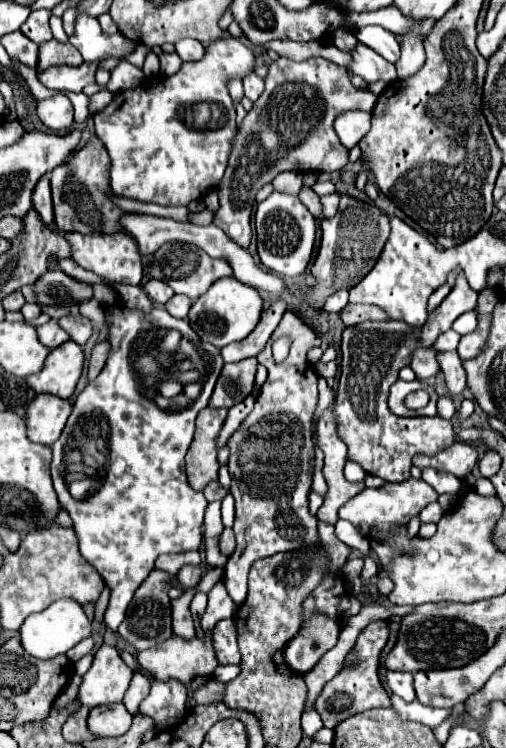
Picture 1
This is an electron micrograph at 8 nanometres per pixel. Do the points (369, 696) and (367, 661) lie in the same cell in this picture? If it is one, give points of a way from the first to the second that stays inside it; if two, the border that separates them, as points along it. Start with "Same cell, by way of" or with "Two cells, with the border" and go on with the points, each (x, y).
Same cell, by way of (374, 681)

